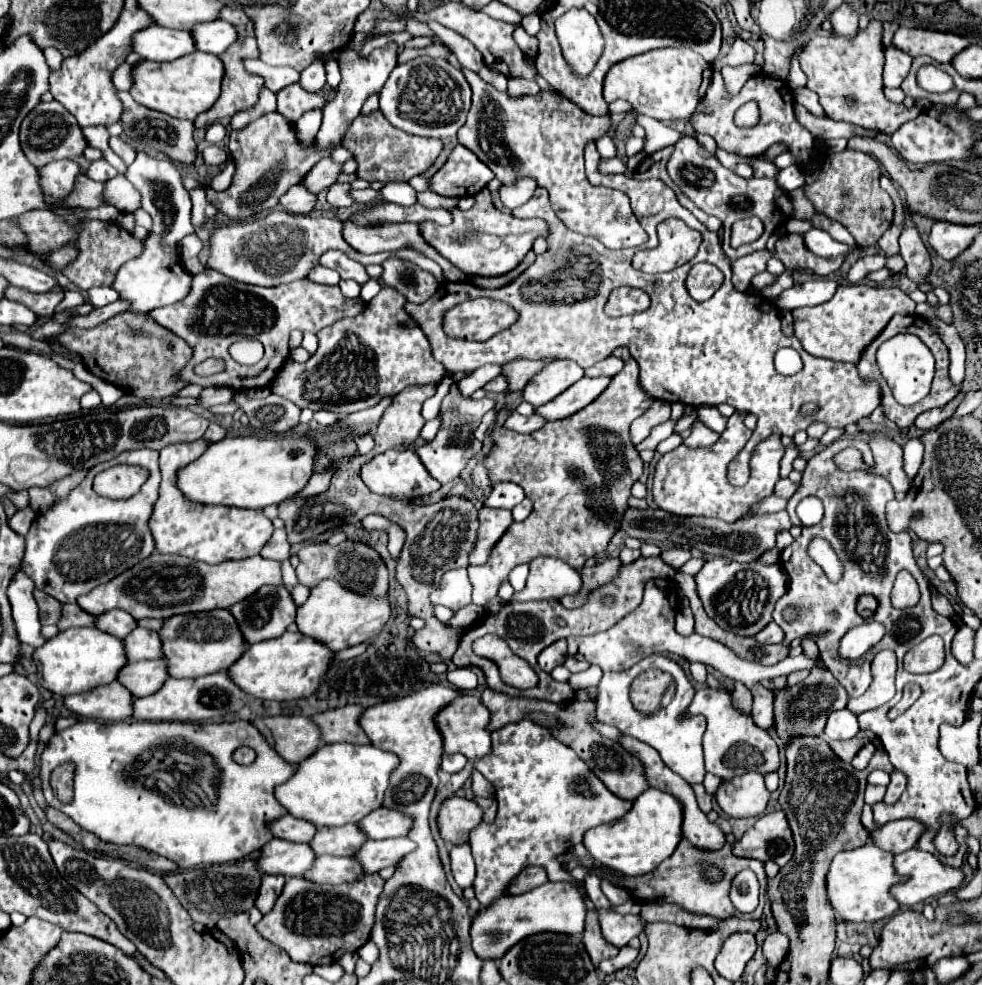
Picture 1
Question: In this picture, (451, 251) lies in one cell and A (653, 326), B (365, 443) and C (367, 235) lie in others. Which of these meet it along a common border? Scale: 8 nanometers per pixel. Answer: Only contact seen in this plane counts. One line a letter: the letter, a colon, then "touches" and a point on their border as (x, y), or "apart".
A: touches (534, 217)
B: apart
C: touches (440, 253)

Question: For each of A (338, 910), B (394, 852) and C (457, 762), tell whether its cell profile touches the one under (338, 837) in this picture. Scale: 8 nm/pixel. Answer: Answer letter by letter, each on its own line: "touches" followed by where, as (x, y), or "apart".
A: apart
B: touches (361, 848)
C: apart

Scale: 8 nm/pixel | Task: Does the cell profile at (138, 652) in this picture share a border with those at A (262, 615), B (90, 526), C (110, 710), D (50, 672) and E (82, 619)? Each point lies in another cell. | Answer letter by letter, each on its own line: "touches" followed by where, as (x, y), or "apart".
A: apart
B: apart
C: apart
D: touches (126, 650)
E: apart

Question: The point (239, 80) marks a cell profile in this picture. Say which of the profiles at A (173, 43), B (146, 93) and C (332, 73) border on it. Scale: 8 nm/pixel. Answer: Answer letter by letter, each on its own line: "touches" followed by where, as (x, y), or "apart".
A: apart
B: touches (220, 88)
C: apart

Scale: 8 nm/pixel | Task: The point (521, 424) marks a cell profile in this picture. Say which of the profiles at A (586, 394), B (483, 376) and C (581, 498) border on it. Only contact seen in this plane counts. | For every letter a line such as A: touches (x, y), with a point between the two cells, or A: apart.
A: touches (542, 415)
B: apart
C: touches (523, 432)

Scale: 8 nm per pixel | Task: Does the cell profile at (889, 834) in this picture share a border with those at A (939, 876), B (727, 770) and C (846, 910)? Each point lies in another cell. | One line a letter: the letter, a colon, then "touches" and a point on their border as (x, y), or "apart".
A: touches (905, 851)
B: apart
C: touches (881, 847)

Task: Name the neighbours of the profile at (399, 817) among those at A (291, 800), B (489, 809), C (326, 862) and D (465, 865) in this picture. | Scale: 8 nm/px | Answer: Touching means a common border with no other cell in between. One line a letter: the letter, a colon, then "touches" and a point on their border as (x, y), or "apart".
A: touches (369, 813)
B: apart
C: apart
D: apart

